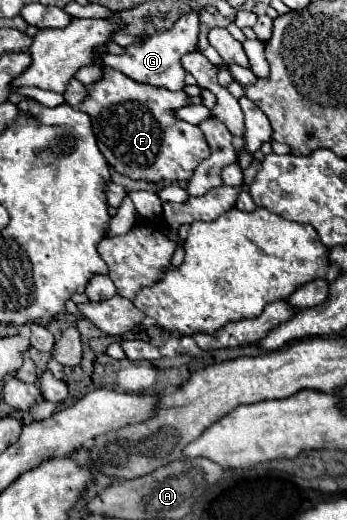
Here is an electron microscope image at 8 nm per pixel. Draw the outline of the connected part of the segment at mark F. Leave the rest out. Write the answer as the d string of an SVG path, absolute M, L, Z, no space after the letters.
M104 67L104 79L88 85L88 97L78 107L90 115L98 149L120 175L150 183L162 179L184 183L210 155L198 125L174 119L174 109L184 105L188 105L184 91L136 83L120 71Z

